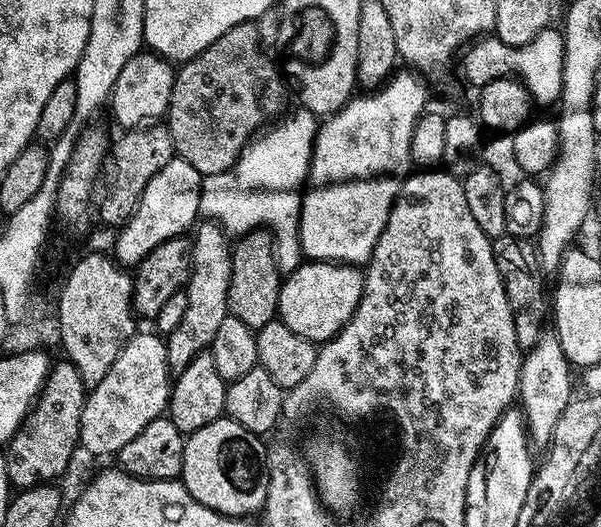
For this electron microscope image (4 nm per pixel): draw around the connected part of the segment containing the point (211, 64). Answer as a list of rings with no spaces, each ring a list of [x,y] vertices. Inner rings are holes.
[[[242,22],[175,71],[166,125],[172,136],[175,155],[191,164],[203,177],[218,175],[234,166],[247,142],[282,108],[284,86],[273,62],[266,56],[260,56],[260,46],[262,39],[257,25],[254,22]]]

